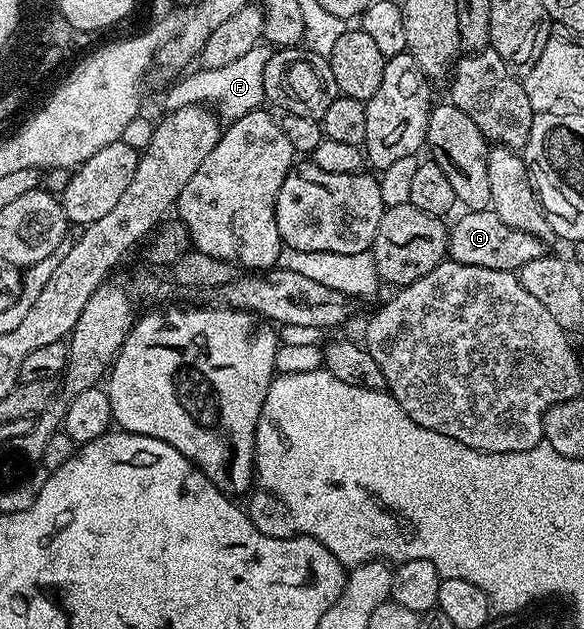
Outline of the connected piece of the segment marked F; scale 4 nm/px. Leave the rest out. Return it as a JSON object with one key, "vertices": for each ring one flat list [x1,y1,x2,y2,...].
{"vertices":[[261,43,250,47,246,55,234,59,227,67,197,68,197,73,188,71,181,81,176,81,168,89,164,97,165,110,171,111,190,107,191,105,206,105,216,110,225,122,237,121,242,115,261,108,265,104,264,72,266,63,272,57,273,50,267,44]]}

